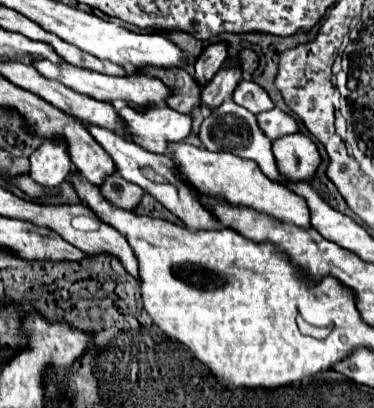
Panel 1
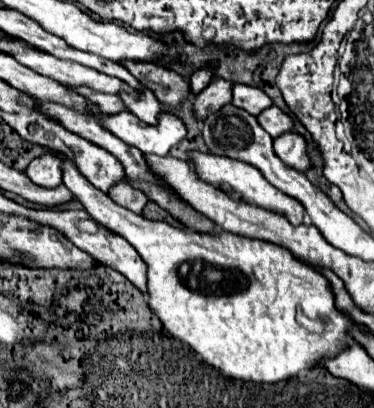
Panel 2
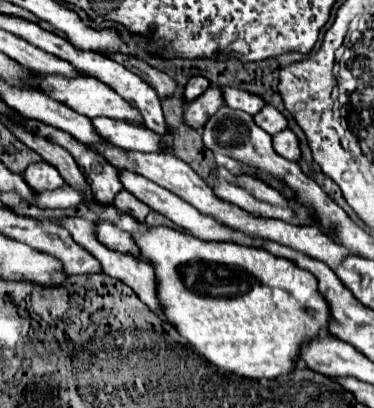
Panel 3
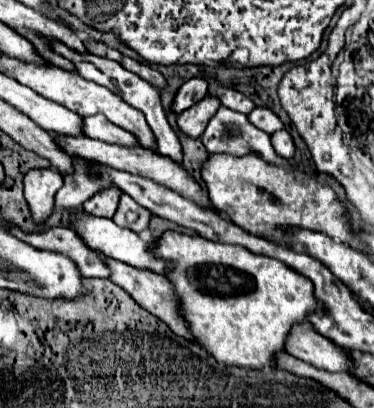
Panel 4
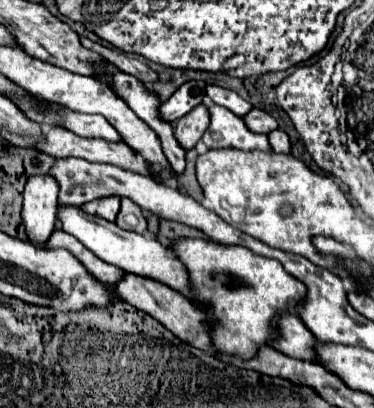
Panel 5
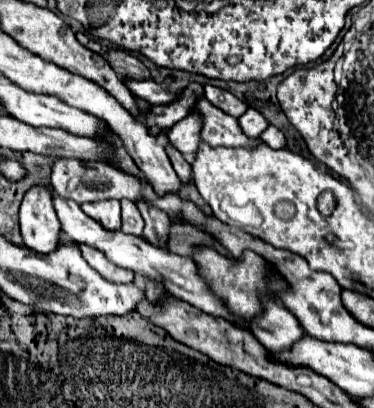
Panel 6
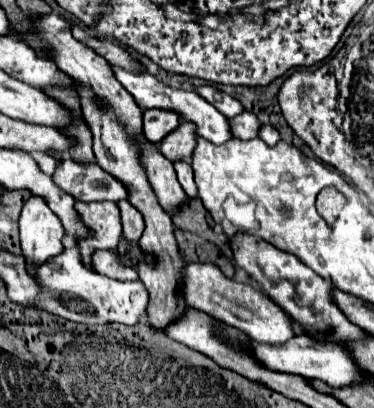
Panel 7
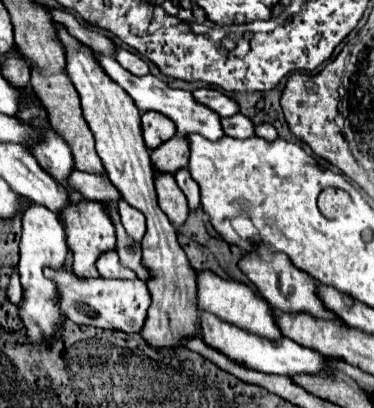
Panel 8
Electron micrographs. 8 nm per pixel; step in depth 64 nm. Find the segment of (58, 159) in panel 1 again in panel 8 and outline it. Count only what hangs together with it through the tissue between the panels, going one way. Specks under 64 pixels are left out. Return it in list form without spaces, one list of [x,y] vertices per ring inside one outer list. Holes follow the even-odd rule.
[[[32,204],[28,212],[22,216],[22,240],[20,240],[20,262],[18,262],[18,272],[20,272],[20,284],[24,298],[20,302],[20,318],[26,328],[28,342],[38,346],[38,348],[50,348],[56,340],[62,338],[64,322],[66,316],[60,308],[60,292],[56,288],[56,282],[44,276],[44,268],[54,268],[60,270],[66,264],[68,248],[64,244],[64,228],[54,212],[50,212],[44,206]]]

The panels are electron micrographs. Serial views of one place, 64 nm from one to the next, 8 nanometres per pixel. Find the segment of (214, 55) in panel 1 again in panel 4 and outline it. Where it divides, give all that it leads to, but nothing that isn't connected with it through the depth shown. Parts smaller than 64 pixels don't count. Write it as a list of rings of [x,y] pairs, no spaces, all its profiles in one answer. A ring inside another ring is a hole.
[[[192,78],[192,80],[184,82],[184,84],[178,88],[170,110],[172,110],[174,114],[180,114],[180,112],[184,112],[186,108],[194,106],[198,100],[202,100],[206,94],[208,94],[208,84],[206,84],[202,78]]]

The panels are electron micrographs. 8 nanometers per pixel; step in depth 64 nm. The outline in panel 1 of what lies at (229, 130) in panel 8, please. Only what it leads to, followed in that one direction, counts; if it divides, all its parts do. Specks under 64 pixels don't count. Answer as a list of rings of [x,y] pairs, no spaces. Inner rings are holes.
[[[272,108],[268,112],[258,114],[258,126],[262,128],[262,132],[270,138],[282,138],[286,134],[294,134],[298,132],[298,124],[292,116],[288,116],[286,112],[282,112],[280,108]]]

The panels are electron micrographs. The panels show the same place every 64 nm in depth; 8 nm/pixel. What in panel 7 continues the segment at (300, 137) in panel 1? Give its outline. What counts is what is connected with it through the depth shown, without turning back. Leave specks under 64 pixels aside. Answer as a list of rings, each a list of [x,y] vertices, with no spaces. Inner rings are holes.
[[[262,124],[258,136],[260,136],[268,146],[278,144],[278,140],[280,140],[280,134],[278,134],[278,130],[276,130],[272,124]]]

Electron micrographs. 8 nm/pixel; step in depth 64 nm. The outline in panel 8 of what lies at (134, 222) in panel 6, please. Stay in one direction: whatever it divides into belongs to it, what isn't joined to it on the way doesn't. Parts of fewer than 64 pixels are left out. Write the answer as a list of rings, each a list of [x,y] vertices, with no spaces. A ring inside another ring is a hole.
[[[124,200],[118,202],[118,212],[120,212],[120,218],[122,218],[122,224],[126,228],[126,232],[136,240],[140,242],[144,232],[146,232],[146,220],[142,216],[140,210],[132,208],[130,204],[124,204]]]

